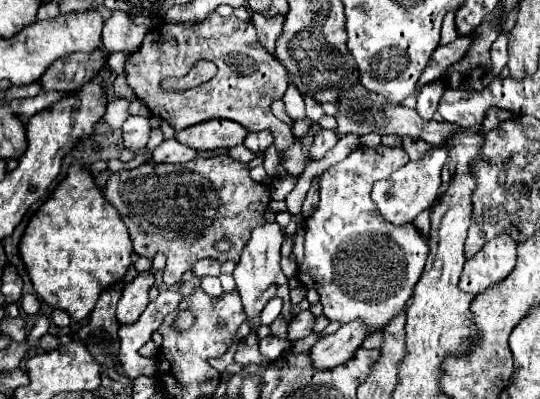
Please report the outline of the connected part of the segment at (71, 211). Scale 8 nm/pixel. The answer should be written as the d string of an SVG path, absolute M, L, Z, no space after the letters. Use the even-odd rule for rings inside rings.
M76 163L52 197L30 219L20 241L20 255L38 297L46 305L66 311L72 321L84 321L100 293L124 281L132 267L134 251L118 211L102 197L88 169Z

